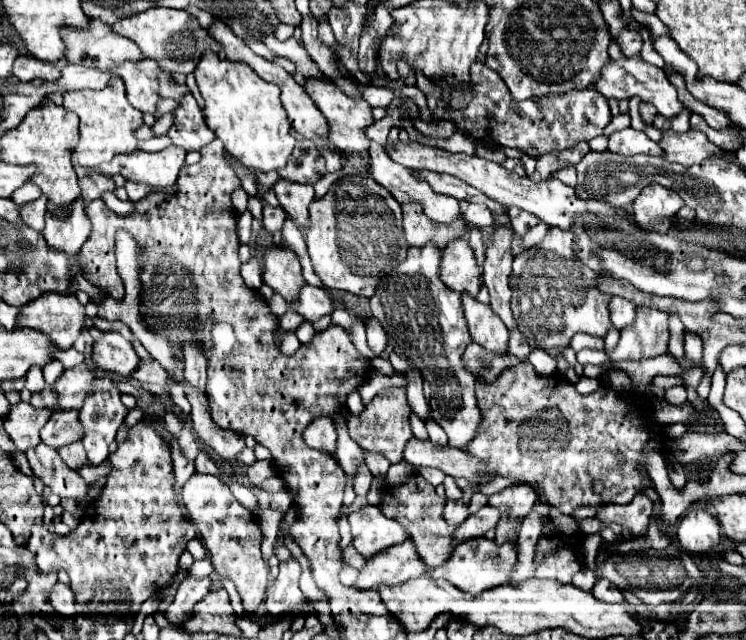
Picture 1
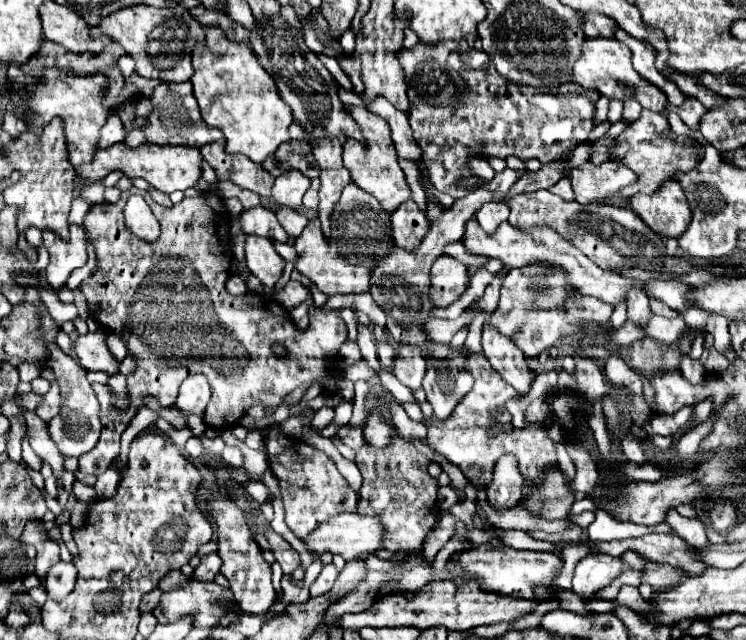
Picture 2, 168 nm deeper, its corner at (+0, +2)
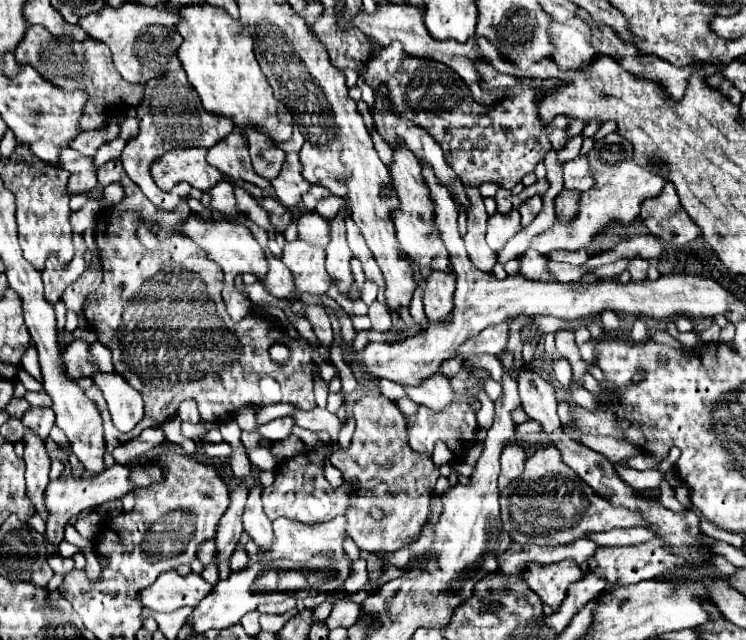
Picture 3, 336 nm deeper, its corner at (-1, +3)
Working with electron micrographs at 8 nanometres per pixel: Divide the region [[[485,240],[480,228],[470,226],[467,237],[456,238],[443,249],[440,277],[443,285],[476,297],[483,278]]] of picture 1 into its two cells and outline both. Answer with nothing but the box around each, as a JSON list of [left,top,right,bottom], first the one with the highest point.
[[467,226,486,273],[440,237,483,297]]

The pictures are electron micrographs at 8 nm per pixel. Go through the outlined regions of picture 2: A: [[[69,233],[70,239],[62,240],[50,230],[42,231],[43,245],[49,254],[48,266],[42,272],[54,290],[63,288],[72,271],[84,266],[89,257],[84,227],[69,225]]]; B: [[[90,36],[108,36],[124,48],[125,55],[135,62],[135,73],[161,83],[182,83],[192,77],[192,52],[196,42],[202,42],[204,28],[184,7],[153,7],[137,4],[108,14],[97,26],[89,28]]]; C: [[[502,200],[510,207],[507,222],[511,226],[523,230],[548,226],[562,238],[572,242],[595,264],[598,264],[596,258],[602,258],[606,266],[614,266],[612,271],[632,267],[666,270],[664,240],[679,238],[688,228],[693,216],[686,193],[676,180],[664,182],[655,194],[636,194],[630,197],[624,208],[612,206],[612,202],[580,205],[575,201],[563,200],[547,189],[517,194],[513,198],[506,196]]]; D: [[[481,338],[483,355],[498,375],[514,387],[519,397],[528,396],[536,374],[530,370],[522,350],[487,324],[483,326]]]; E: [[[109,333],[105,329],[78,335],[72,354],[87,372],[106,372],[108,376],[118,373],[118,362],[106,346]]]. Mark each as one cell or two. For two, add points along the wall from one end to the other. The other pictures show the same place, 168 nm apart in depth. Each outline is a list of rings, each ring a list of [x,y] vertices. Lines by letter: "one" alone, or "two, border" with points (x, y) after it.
A: one
B: one
C: two, border (627, 205), (652, 231), (664, 239)
D: one
E: one

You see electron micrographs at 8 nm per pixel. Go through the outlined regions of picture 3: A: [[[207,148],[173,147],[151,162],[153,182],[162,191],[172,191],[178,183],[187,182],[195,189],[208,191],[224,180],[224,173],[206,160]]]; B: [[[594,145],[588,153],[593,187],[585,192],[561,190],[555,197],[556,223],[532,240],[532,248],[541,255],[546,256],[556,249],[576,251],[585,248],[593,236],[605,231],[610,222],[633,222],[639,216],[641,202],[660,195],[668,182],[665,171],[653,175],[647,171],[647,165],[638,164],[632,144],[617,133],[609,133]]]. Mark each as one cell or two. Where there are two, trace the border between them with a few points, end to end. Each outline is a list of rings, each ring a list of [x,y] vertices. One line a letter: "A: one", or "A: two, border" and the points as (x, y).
A: one
B: two, border (582, 192), (578, 210), (573, 220), (565, 224), (556, 222)

